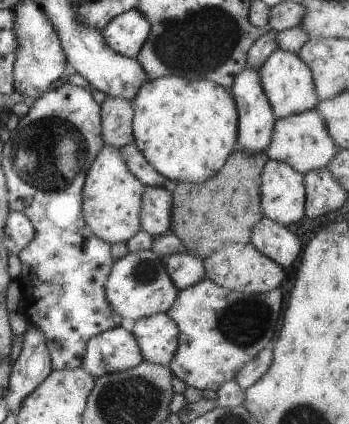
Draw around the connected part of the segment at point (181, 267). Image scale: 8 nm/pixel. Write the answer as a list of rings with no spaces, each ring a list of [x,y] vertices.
[[[189,252],[168,254],[162,256],[162,261],[179,291],[201,282],[206,277],[204,261]]]

